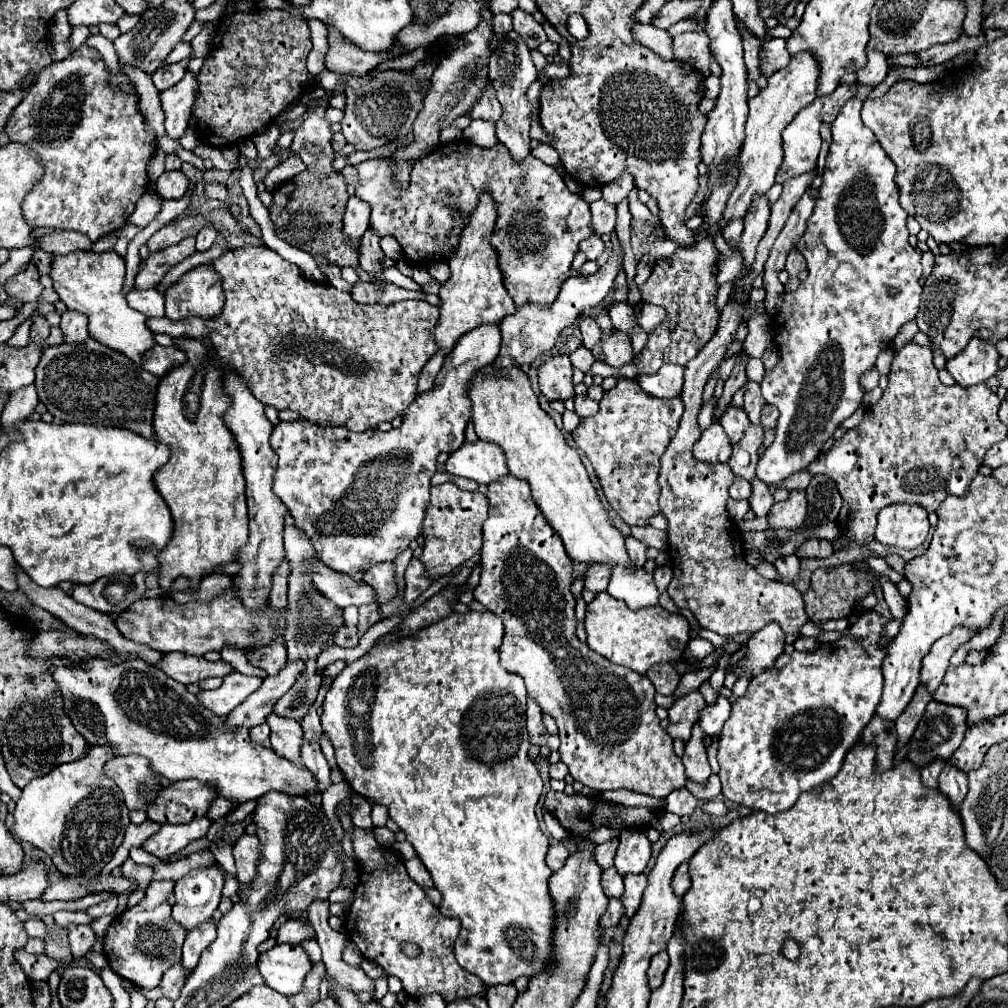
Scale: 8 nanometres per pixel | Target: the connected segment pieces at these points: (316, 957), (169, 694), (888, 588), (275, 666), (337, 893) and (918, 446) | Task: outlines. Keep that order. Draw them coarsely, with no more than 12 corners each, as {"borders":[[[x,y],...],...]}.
{"borders":[[[316,939],[303,941],[301,946],[314,964],[322,952]],[[17,583],[121,665],[51,669],[89,745],[141,755],[237,805],[323,793],[303,763],[227,729],[111,615]],[[881,577],[883,595],[893,619],[905,615],[907,601],[887,577]],[[285,641],[247,651],[247,659],[265,669],[279,673],[287,663]],[[339,886],[333,890],[329,903],[351,903],[354,893]],[[895,351],[863,421],[817,457],[843,497],[833,547],[877,513],[949,497],[1007,437],[985,385]]]}

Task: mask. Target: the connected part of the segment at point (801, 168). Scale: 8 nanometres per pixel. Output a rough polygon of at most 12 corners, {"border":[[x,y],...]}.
{"border":[[857,83],[817,97],[783,131],[777,183],[811,173],[821,125],[833,123]]}

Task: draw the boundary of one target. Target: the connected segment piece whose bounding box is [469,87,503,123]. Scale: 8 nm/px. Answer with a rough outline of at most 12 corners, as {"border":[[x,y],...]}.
{"border":[[489,87],[479,103],[469,111],[471,119],[497,123],[501,103]]}

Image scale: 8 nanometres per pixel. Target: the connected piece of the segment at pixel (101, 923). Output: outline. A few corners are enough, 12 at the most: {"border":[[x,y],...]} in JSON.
{"border":[[104,915],[93,920],[91,929],[103,937],[112,922],[112,916]]}

